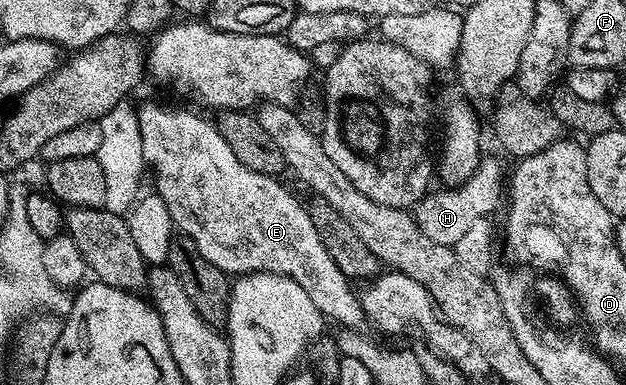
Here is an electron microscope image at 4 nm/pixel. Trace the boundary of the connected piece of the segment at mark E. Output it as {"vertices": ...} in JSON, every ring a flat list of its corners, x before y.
{"vertices":[[148,102,143,107,137,109,136,116,138,118,138,128,142,132,142,152,144,153,145,163,150,170,156,173,155,193,160,195,160,199,166,204,166,208,170,208,170,216,172,217,173,227,183,237,189,238,194,242,194,248,198,248,198,252,202,256,206,256,206,260,210,260,210,264,214,264,214,268,218,268,222,273,229,276,239,276,242,274,281,274,290,280,294,280,302,286,306,291,306,296,310,296,310,300,314,300,314,308,318,308,325,319,332,318,337,323,337,327,344,327,350,330,361,329,361,325,365,325,364,309,360,303,359,293,354,289,353,283,342,272,342,268,338,268,338,264,334,264,334,260,330,256,330,247,322,244,322,236,316,227,315,217,307,210,282,183,276,178,271,178,268,172,264,170,248,170,246,164,242,164,242,160,238,160,238,156,234,156,234,151,230,149,230,144,226,144,226,140,222,140,222,136,218,132,215,121,203,118,200,114,195,114,192,110,171,110,168,106,159,106,156,102]]}

